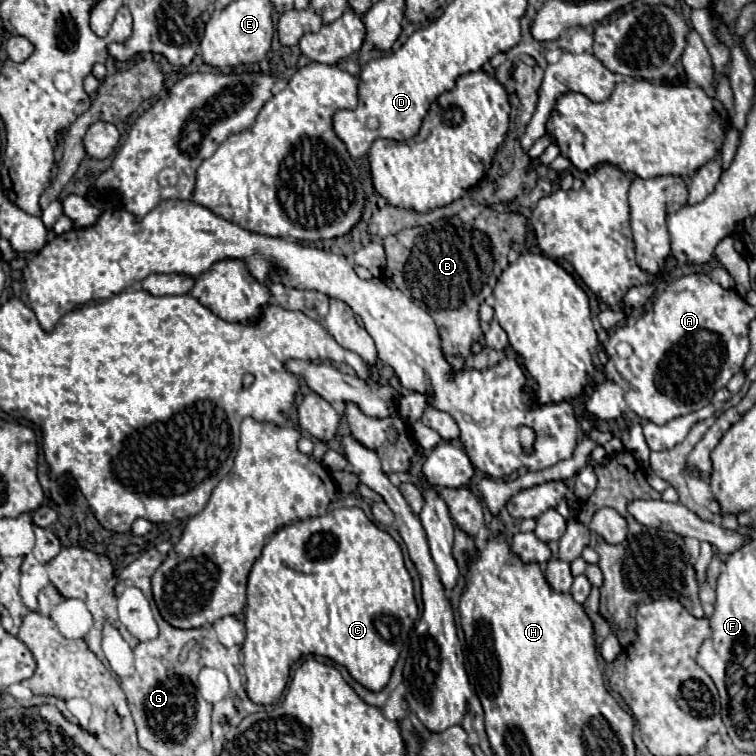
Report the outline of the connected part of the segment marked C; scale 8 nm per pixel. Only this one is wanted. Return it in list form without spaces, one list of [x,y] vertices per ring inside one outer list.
[[[359,507],[337,509],[325,517],[283,527],[271,535],[249,575],[245,607],[247,637],[241,649],[245,655],[247,695],[259,705],[275,703],[287,685],[289,667],[301,655],[309,653],[333,659],[347,667],[363,687],[381,691],[391,677],[391,669],[415,619],[413,581],[405,569],[401,547],[387,531],[375,527]]]

